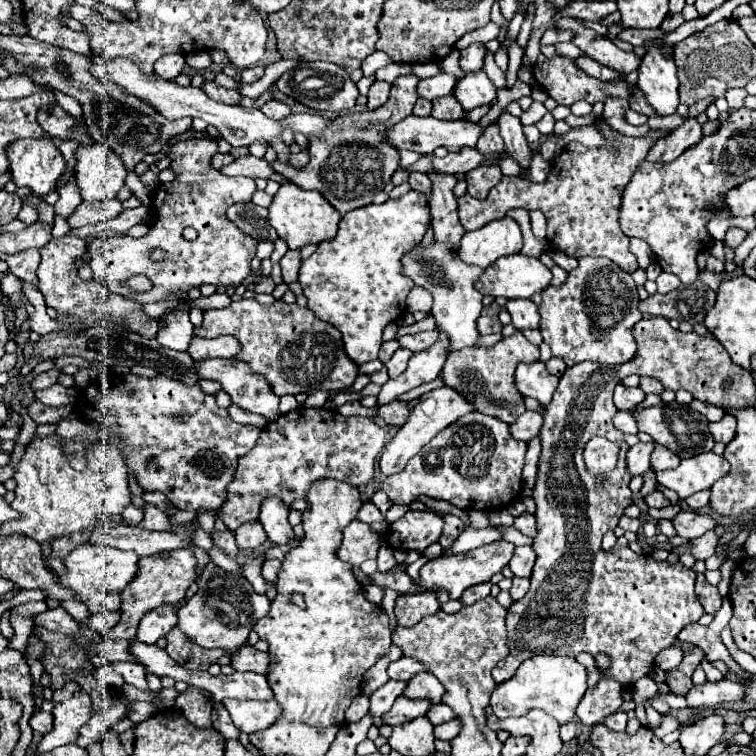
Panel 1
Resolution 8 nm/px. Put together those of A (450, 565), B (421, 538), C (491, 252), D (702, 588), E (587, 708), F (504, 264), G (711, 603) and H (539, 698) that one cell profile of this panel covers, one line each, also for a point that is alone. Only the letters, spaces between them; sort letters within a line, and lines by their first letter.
A
B
C
D G
E
F
H

